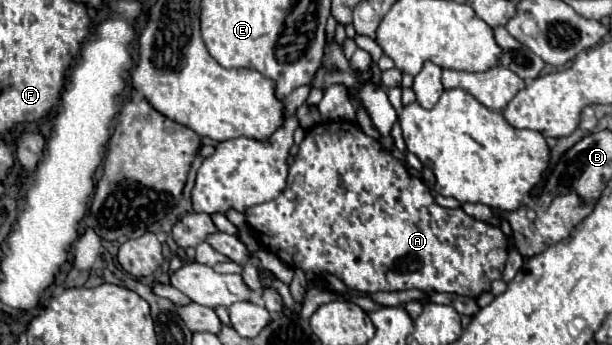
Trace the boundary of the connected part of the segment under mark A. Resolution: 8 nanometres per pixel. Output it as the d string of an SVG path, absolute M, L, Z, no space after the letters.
M321 123L317 127L313 127L303 143L299 145L299 153L295 157L295 163L289 169L289 177L287 177L287 187L285 191L277 197L277 201L269 201L269 203L261 203L255 205L253 209L249 209L247 213L247 223L251 223L251 229L259 235L261 243L265 245L265 249L269 249L271 253L275 253L283 263L291 265L291 267L299 267L305 273L313 271L313 273L331 273L335 277L339 277L347 287L357 289L361 293L377 293L377 291L403 291L403 289L419 289L425 293L431 291L447 291L447 293L457 293L463 297L473 297L477 299L481 293L489 291L491 283L495 279L501 279L501 273L505 269L505 261L509 255L509 239L503 235L503 231L491 223L479 221L469 217L463 209L443 209L441 205L435 203L433 195L429 193L429 189L423 185L421 179L411 177L407 167L393 157L387 149L383 149L379 145L379 141L375 141L373 137L367 137L355 123Z

